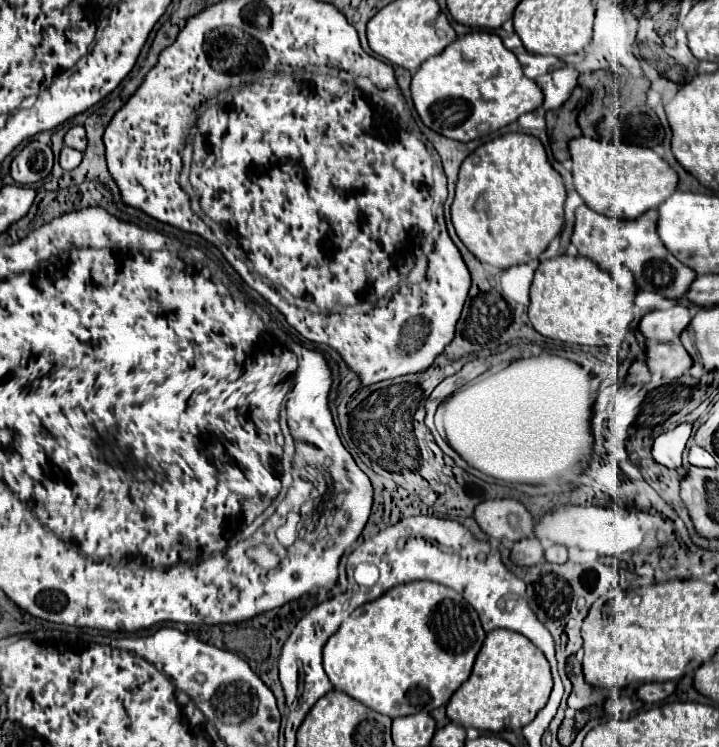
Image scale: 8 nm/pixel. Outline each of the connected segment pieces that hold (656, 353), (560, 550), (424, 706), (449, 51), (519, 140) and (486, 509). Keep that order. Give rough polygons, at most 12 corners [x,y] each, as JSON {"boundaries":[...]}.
{"boundaries":[[[680,342],[646,348],[650,372],[680,378],[692,358]],[[548,546],[544,558],[554,564],[568,560],[564,546]],[[410,582],[324,644],[334,690],[398,718],[444,706],[486,632]],[[492,32],[422,62],[424,126],[470,142],[542,104]],[[504,134],[460,166],[452,224],[484,264],[536,260],[564,226],[544,146]],[[496,498],[474,508],[488,538],[532,538],[532,516],[518,500]]]}

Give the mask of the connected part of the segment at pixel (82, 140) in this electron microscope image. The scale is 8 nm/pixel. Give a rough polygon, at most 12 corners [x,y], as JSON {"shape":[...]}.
{"shape":[[72,126],[66,132],[64,144],[74,150],[86,150],[86,130]]}

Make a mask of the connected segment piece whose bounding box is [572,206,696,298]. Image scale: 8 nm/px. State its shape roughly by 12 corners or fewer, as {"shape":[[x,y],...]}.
{"shape":[[576,210],[572,244],[638,288],[682,298],[696,278],[656,238],[656,210],[636,220]]}

